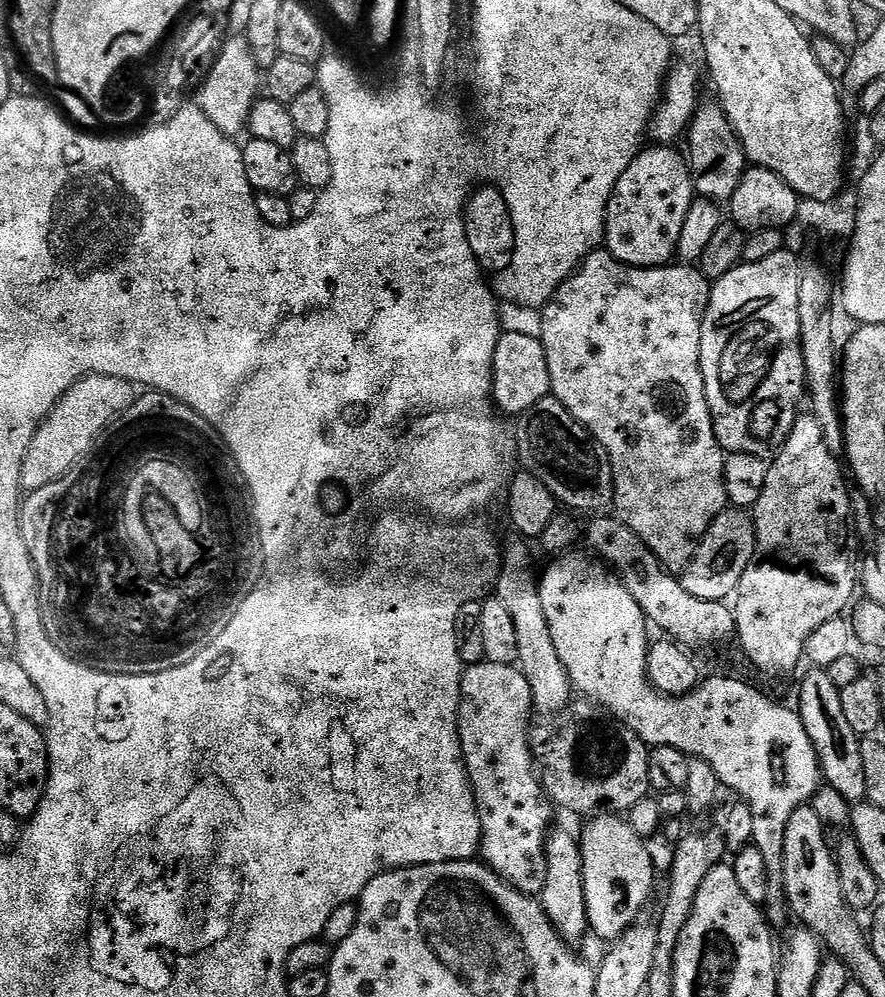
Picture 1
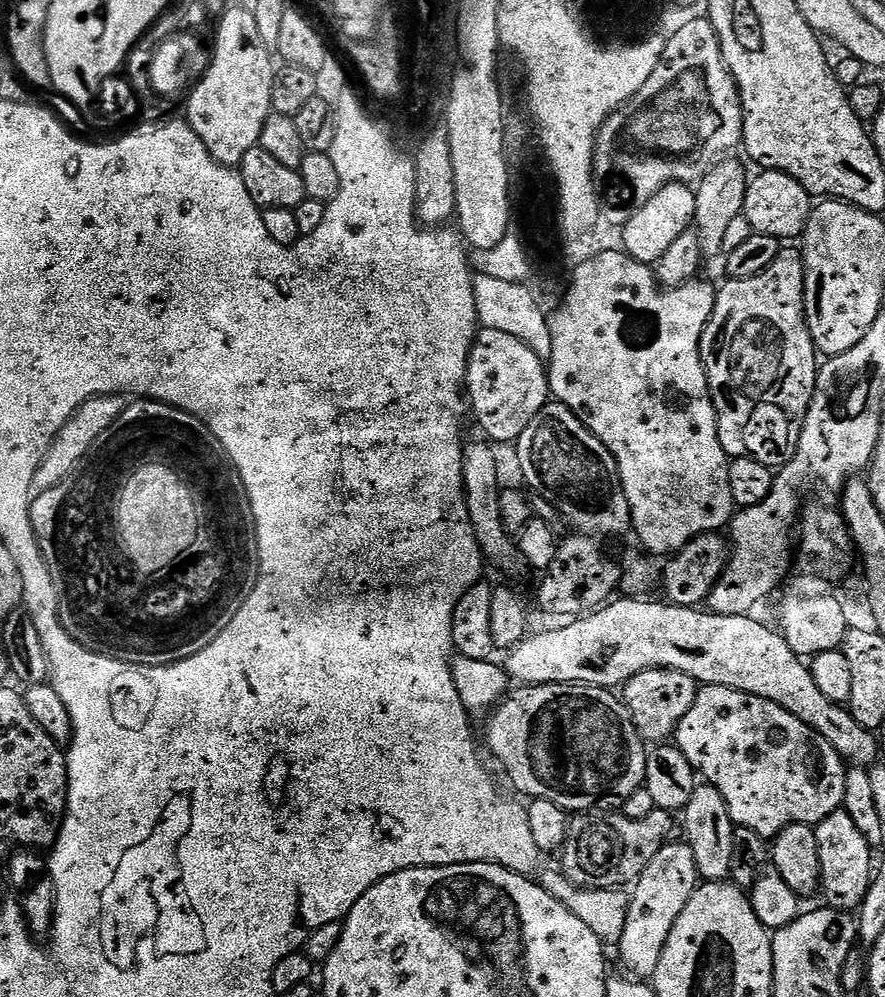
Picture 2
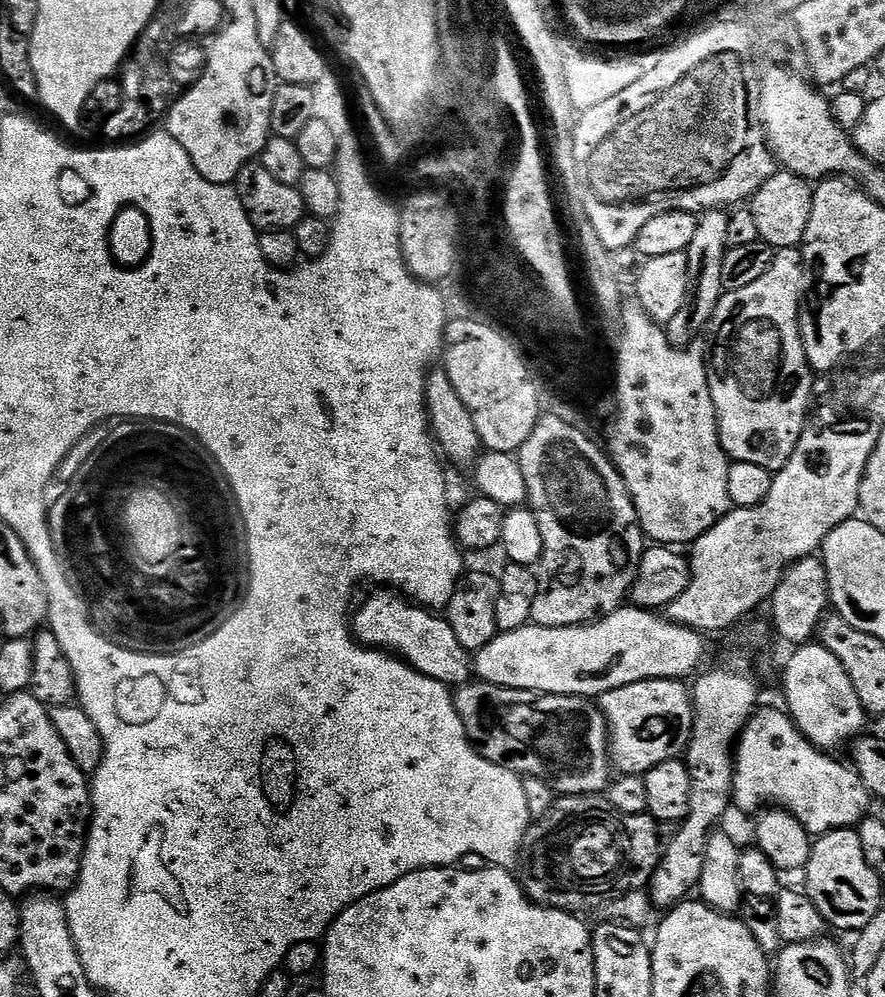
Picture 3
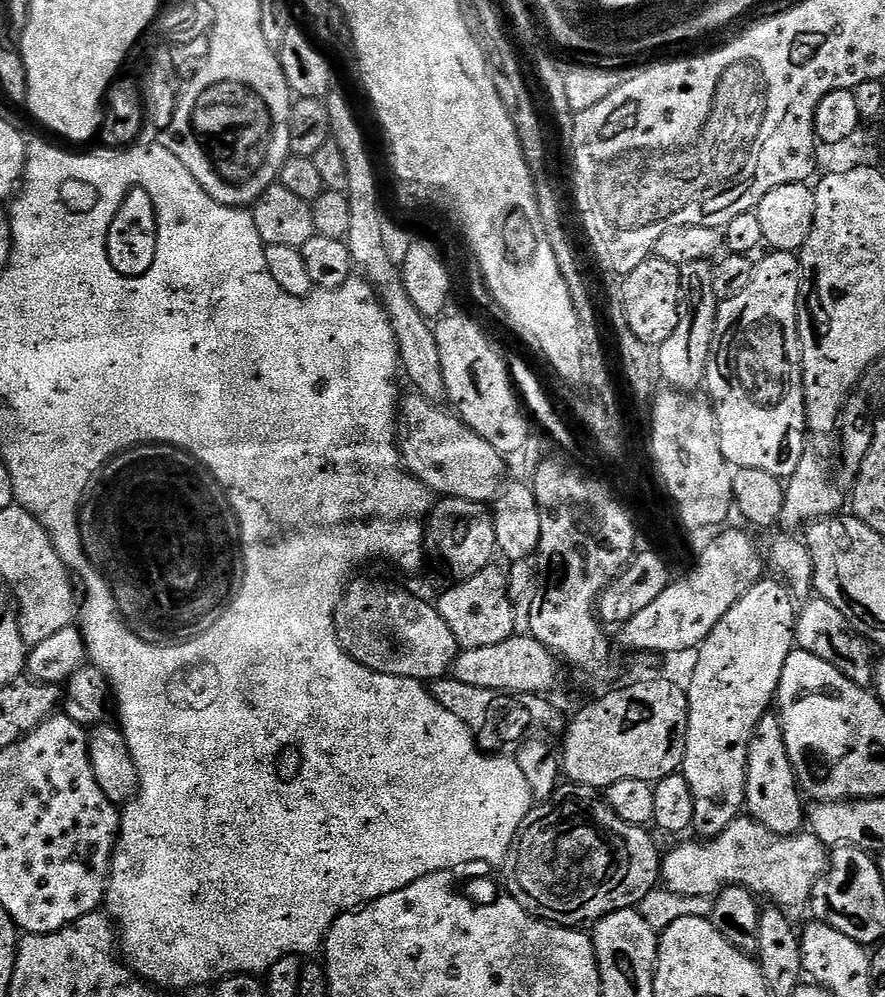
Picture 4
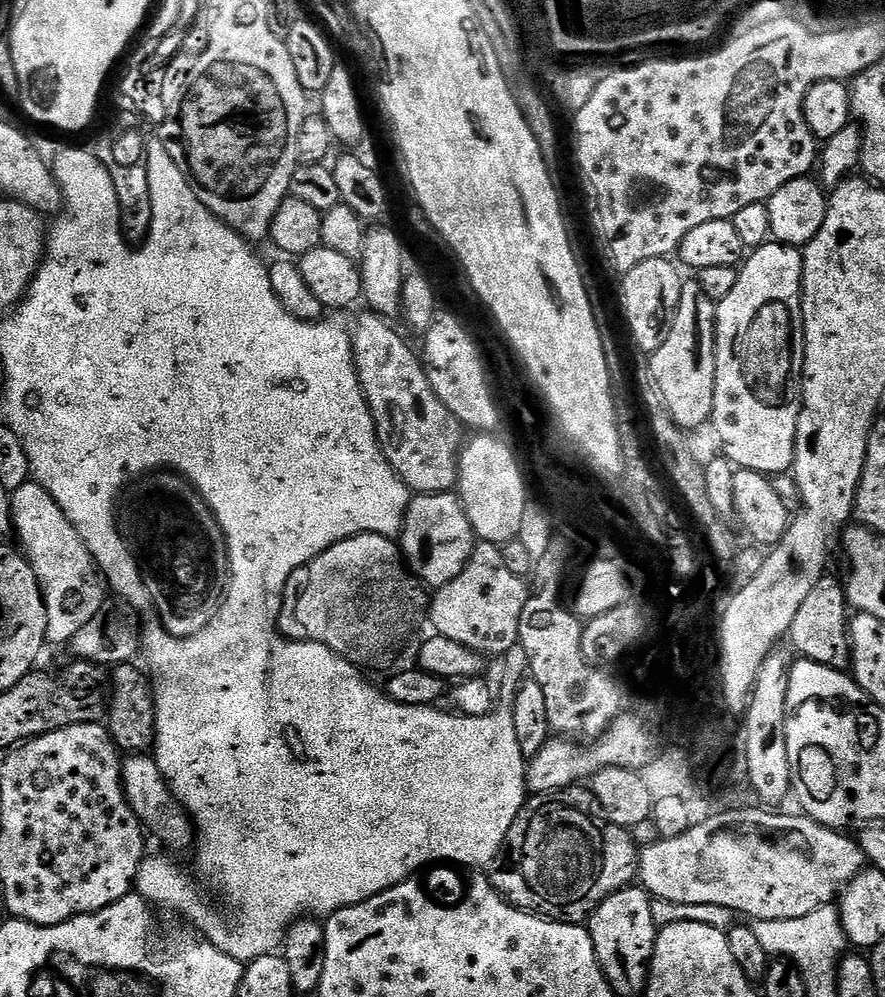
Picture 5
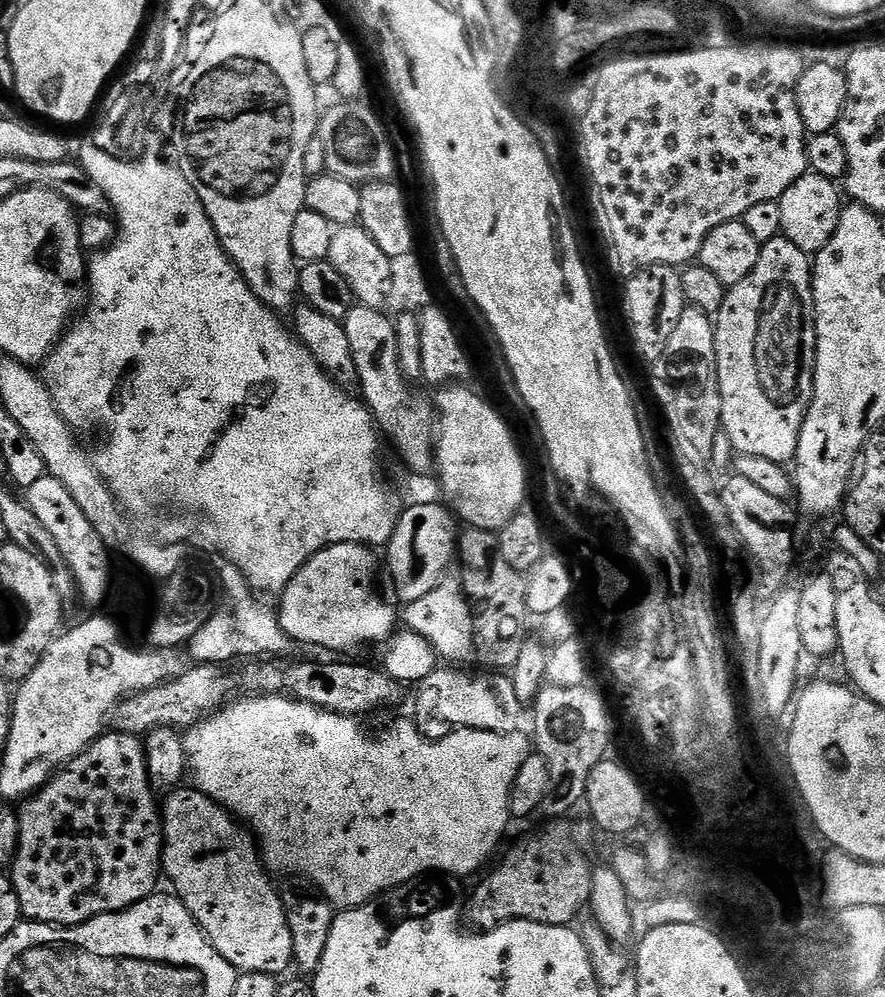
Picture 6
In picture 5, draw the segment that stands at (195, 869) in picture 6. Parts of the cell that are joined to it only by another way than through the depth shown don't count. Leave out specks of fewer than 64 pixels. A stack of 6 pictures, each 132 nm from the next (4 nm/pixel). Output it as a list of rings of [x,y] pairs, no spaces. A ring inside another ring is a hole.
[[[132,754],[123,761],[122,779],[134,814],[149,833],[152,832],[173,853],[184,852],[194,844],[194,825],[184,807],[178,802],[172,788],[158,770],[155,759],[148,754]]]

